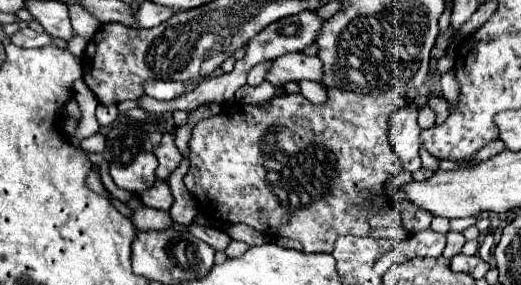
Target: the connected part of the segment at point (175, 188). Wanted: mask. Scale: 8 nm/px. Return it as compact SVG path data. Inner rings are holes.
M185 158L185 160L181 162L181 166L179 166L179 168L169 176L169 180L167 180L169 186L171 186L173 198L175 198L169 214L171 214L171 218L173 218L175 222L179 222L179 224L183 224L183 226L191 224L193 218L197 216L195 198L187 192L185 184L183 184L183 176L187 174L187 170L189 170L189 160Z

